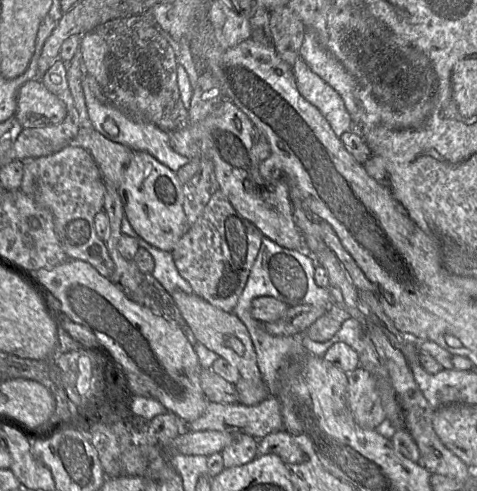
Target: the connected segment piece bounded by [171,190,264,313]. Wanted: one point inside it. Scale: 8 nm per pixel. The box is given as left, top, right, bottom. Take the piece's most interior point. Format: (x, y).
(215, 256)

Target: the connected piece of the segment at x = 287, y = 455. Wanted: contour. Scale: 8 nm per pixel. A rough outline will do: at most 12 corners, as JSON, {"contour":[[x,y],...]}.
{"contour":[[272,432],[257,443],[257,457],[275,454],[288,466],[306,455],[290,434]]}

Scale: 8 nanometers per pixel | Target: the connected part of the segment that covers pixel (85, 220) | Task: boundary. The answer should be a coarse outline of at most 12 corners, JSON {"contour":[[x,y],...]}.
{"contour":[[90,152],[22,161],[20,190],[52,212],[70,259],[110,279],[94,225],[106,184]]}

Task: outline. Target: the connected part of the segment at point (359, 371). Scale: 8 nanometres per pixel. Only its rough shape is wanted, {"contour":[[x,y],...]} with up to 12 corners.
{"contour":[[348,373],[347,405],[362,428],[386,418],[375,379]]}

